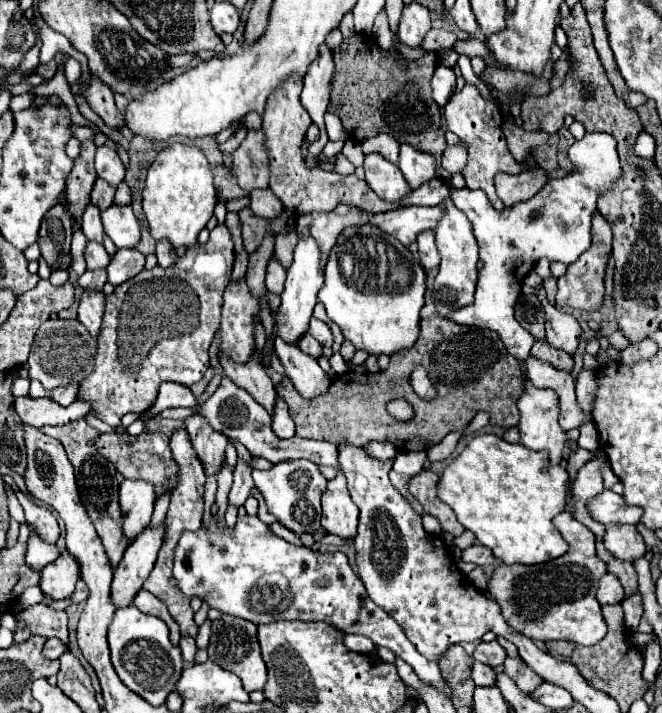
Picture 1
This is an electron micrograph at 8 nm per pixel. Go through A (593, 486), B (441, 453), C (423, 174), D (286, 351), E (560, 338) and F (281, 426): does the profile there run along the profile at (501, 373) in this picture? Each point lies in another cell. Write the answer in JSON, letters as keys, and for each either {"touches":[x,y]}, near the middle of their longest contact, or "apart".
{"A":"apart","B":{"touches":[443,438]},"C":"apart","D":{"touches":[301,395]},"E":"apart","F":{"touches":[289,413]}}

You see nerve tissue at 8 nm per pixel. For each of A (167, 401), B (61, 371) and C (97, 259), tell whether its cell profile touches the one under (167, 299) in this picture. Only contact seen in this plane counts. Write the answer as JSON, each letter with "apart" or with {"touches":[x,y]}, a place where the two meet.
{"A":{"touches":[159,387]},"B":{"touches":[93,363]},"C":"apart"}

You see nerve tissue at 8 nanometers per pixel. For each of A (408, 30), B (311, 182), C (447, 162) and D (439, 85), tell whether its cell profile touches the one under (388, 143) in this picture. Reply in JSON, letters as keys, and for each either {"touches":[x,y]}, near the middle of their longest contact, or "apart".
{"A":"apart","B":"apart","C":"apart","D":"apart"}

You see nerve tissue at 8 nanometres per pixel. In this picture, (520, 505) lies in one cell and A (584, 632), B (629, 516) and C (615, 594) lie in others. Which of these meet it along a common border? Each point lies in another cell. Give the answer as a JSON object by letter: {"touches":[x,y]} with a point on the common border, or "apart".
{"A":{"touches":[548,560]},"B":"apart","C":"apart"}

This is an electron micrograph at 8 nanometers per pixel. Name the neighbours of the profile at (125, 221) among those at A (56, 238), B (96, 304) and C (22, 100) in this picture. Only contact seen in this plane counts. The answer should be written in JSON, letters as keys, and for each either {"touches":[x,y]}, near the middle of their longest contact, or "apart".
{"A":"apart","B":"apart","C":"apart"}

